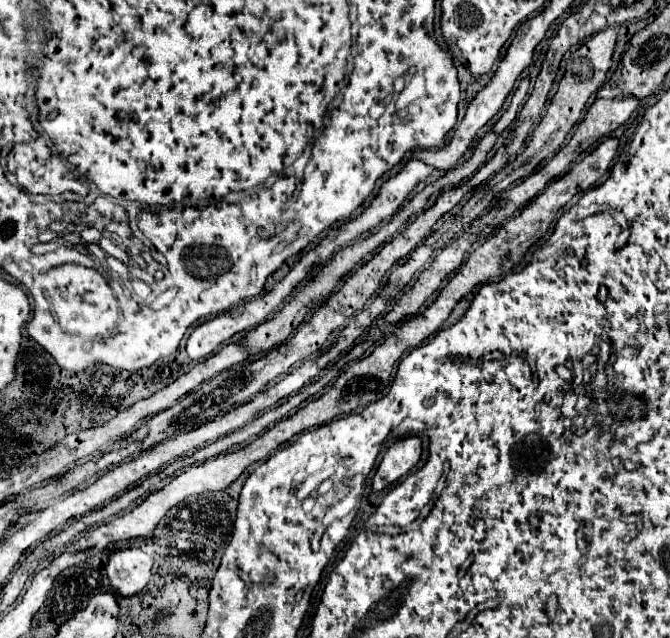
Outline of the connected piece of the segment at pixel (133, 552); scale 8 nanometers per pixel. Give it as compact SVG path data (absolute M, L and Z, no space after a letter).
M121 548L109 556L105 572L117 594L129 598L147 586L151 566L153 560L139 548Z

